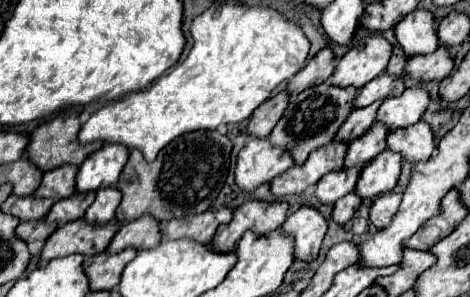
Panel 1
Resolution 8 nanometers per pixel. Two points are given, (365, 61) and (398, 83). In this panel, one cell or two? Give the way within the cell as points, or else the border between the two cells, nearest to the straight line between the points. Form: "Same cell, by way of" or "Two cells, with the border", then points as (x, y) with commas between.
Two cells, with the border (357, 91), (360, 91), (362, 88), (364, 88), (364, 86), (366, 86), (368, 82), (375, 80), (378, 76), (380, 76), (380, 74), (385, 73)

